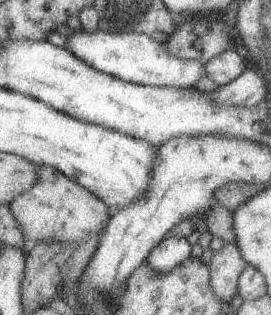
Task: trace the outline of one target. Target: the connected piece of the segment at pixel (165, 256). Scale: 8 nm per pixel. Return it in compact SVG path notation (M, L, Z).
M167 238L150 252L145 263L157 274L165 274L190 258L191 251L192 246L186 238Z

